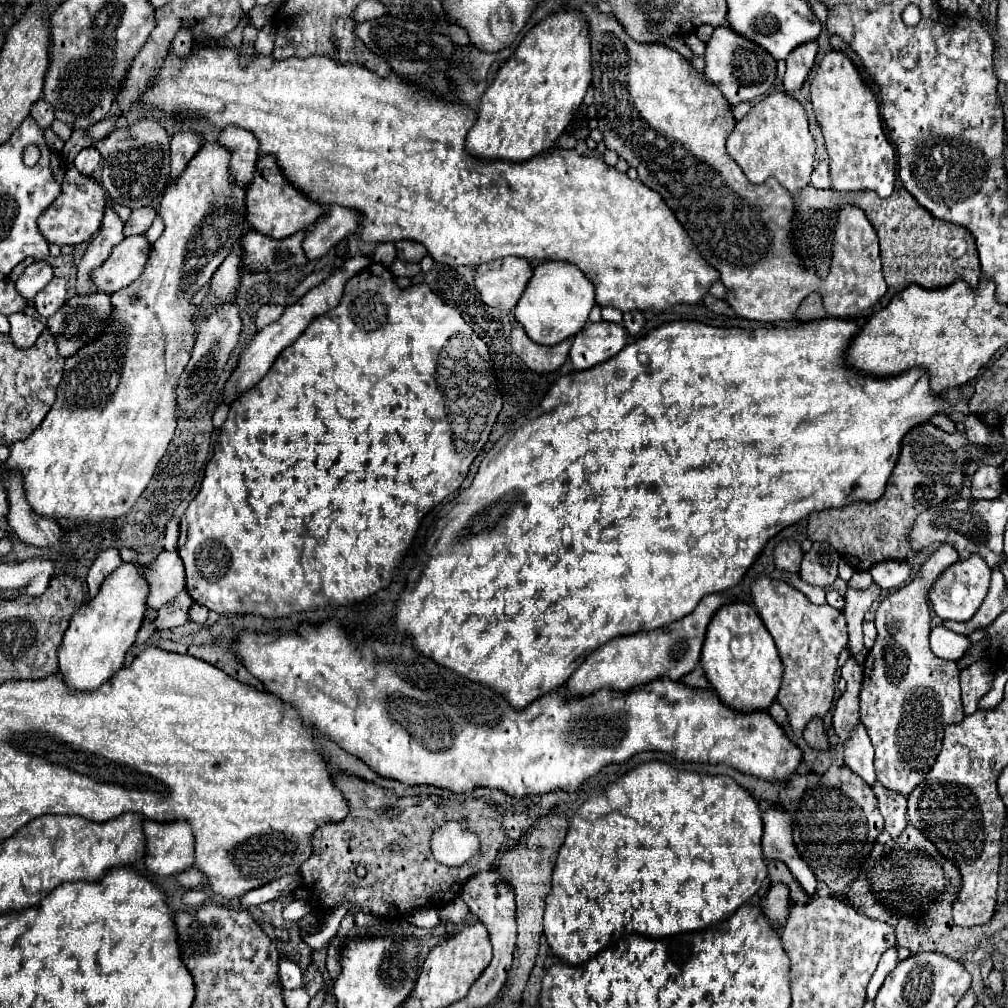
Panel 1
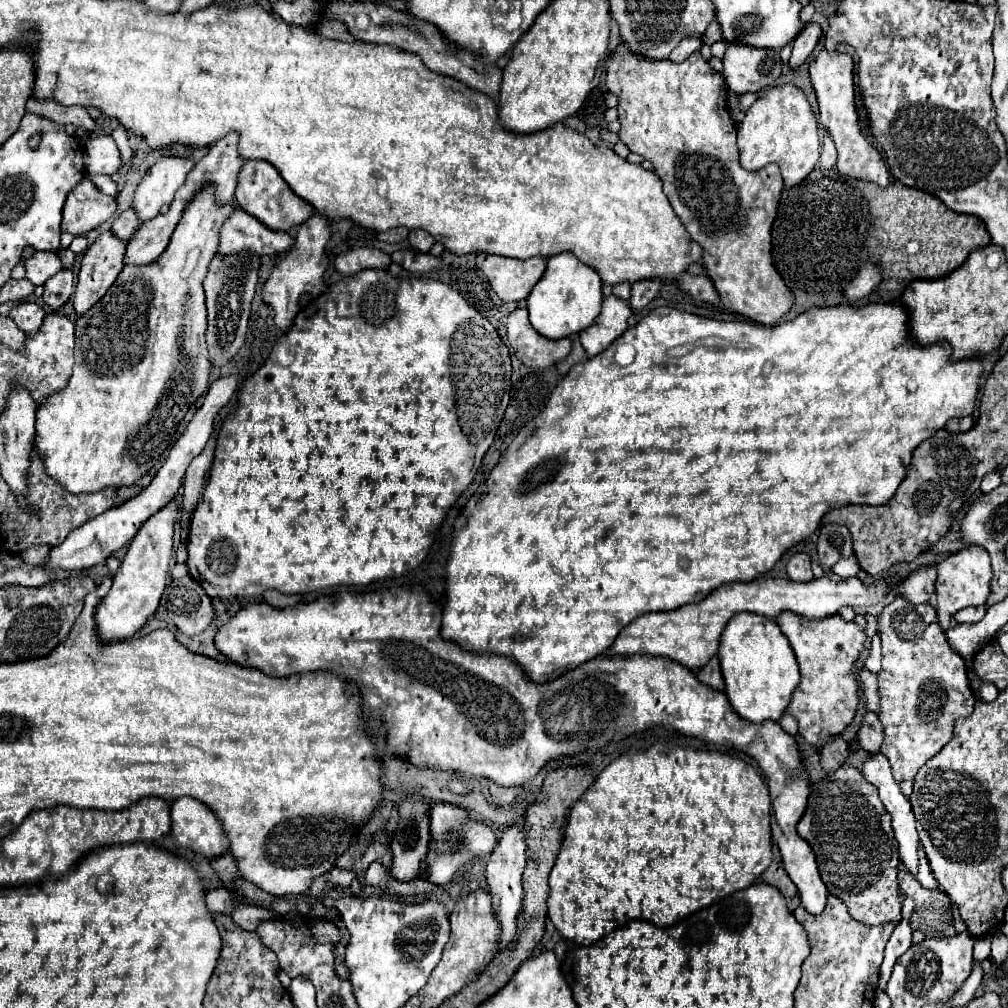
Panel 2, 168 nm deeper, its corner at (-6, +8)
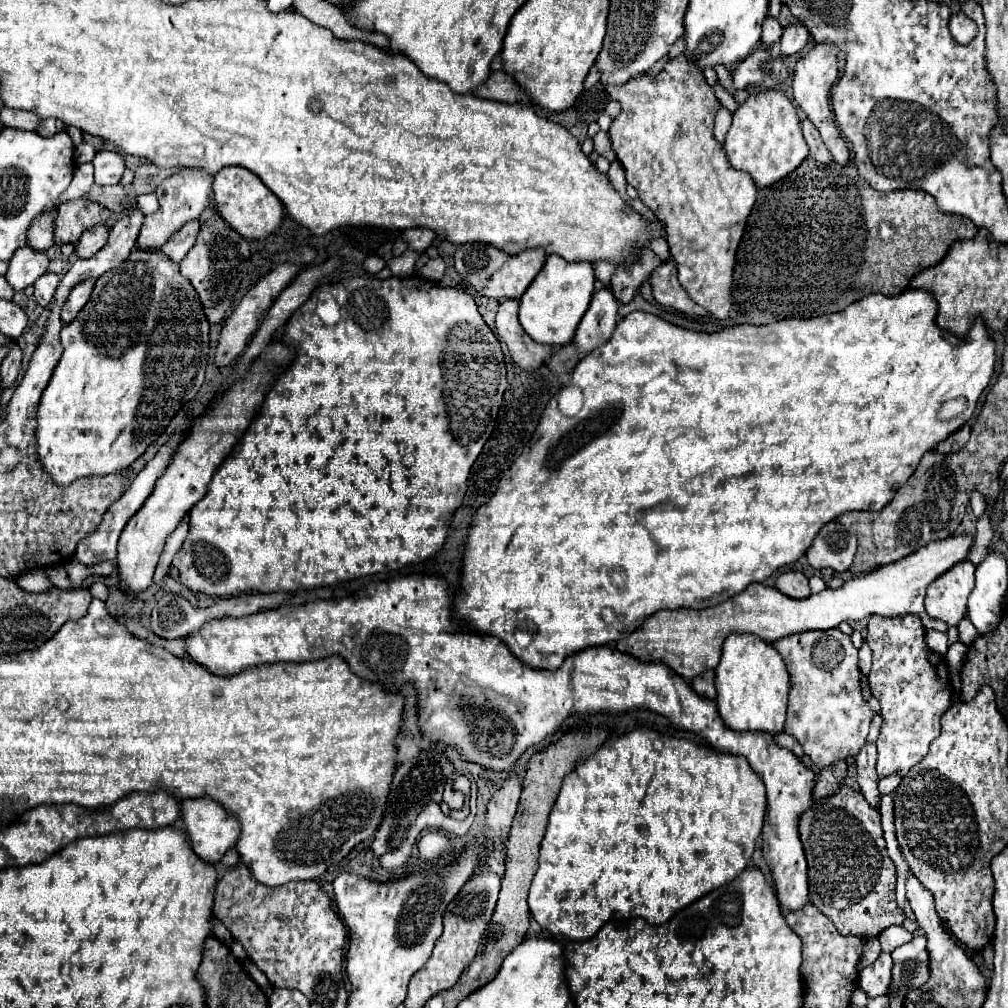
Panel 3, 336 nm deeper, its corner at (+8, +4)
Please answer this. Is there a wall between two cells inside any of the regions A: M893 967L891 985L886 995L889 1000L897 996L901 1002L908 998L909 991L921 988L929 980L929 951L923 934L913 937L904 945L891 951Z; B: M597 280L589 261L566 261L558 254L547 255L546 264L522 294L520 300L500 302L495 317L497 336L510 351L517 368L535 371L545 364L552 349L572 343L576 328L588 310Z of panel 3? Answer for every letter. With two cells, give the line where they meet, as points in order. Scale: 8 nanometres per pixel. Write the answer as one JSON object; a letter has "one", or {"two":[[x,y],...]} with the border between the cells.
{"A":"one","B":{"two":[[519,300],[518,321],[521,327],[537,342],[547,344],[552,348]]}}

